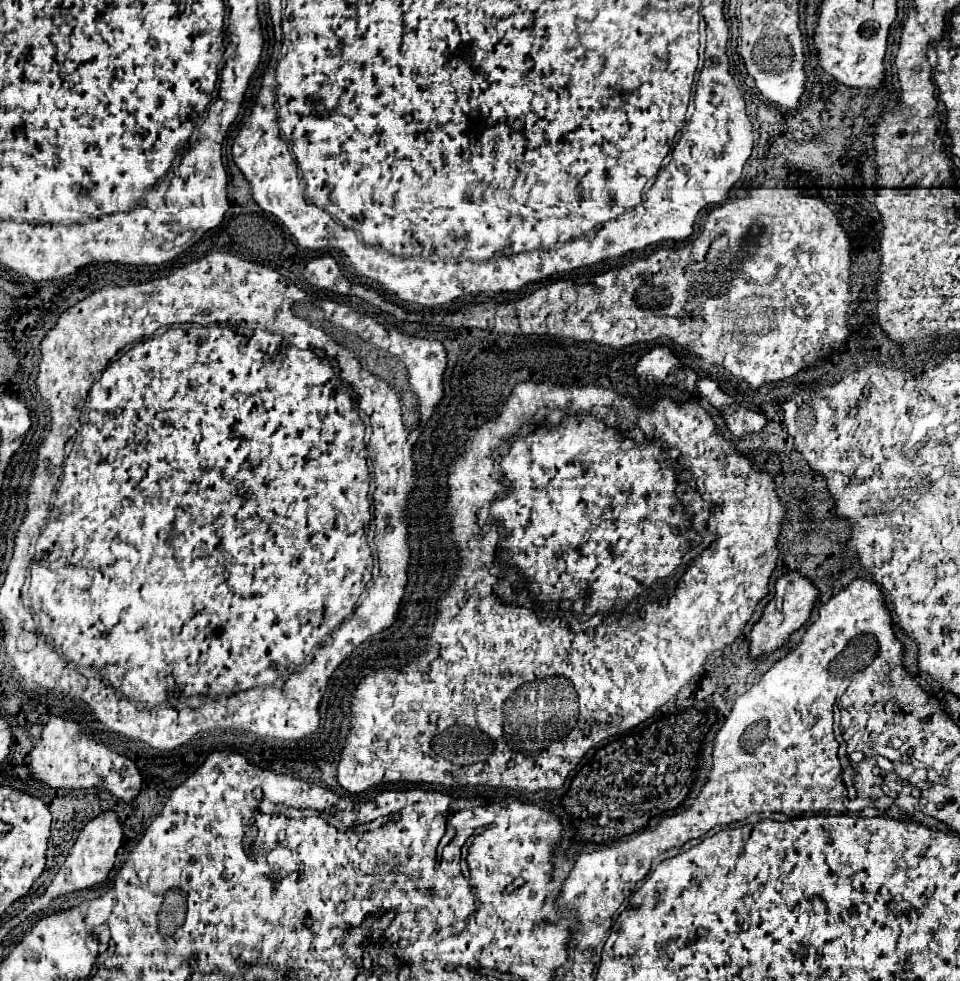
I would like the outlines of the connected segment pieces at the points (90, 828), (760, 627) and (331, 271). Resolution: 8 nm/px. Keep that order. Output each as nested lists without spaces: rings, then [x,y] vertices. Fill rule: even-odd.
[[[105,812],[97,818],[93,818],[81,830],[75,846],[71,848],[71,852],[65,860],[65,868],[59,870],[57,878],[54,878],[49,886],[47,894],[51,898],[59,898],[67,892],[75,892],[75,890],[83,890],[83,888],[91,888],[91,886],[101,884],[115,864],[115,854],[117,854],[117,848],[121,846],[121,838],[123,838],[123,830],[121,830],[121,822],[119,822],[117,814]]]
[[[783,574],[777,582],[775,582],[775,596],[771,598],[771,602],[765,606],[763,616],[759,618],[759,622],[753,626],[751,634],[749,634],[749,656],[751,658],[761,658],[765,654],[771,654],[775,650],[779,650],[781,646],[785,646],[789,642],[789,636],[799,630],[811,614],[813,602],[819,594],[815,594],[815,586],[811,586],[811,582],[807,582],[805,578],[799,578],[799,574]]]
[[[319,256],[309,261],[305,270],[305,280],[317,288],[331,290],[335,294],[349,294],[351,284],[341,274],[337,262],[331,256]]]

